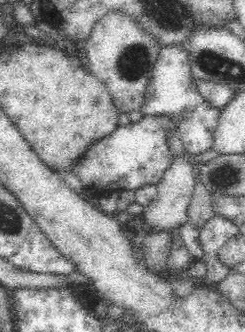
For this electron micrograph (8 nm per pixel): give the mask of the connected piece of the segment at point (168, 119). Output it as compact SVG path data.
M184 108L178 114L156 114L144 116L140 122L130 122L126 126L118 126L118 130L100 142L96 142L90 152L82 160L78 160L76 176L82 180L86 188L96 188L98 192L122 192L136 190L144 184L160 184L166 170L174 164L174 156L168 148L170 132L178 134L180 122L186 120L188 110Z

